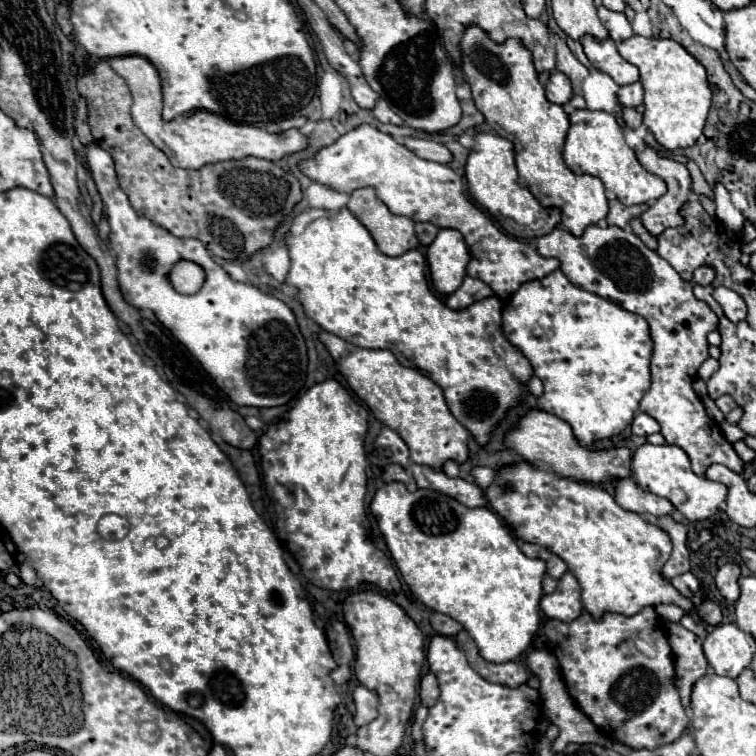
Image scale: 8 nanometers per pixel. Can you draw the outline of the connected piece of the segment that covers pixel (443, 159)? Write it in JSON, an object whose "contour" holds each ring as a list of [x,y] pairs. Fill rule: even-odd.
{"contour":[[[404,138],[404,146],[424,160],[432,160],[432,162],[438,162],[438,164],[450,164],[452,162],[452,152],[440,142]]]}

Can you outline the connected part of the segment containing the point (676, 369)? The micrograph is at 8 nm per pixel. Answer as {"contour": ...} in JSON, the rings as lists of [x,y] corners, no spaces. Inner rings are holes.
{"contour":[[[592,224],[582,236],[574,236],[566,228],[558,226],[536,240],[536,250],[542,256],[558,258],[560,270],[570,278],[570,282],[574,282],[574,286],[582,286],[584,290],[646,318],[654,342],[650,362],[652,384],[640,400],[640,412],[652,416],[660,424],[662,436],[668,444],[680,446],[688,454],[692,470],[698,476],[716,462],[740,474],[744,462],[738,458],[734,446],[724,438],[718,422],[708,418],[702,400],[692,388],[698,376],[698,366],[708,358],[706,336],[718,326],[712,308],[694,296],[692,282],[682,280],[680,274],[634,232],[626,232],[618,226],[600,228]]]}

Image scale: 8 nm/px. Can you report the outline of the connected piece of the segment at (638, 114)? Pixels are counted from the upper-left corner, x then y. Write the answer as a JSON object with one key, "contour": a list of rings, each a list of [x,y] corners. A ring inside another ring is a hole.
{"contour":[[[644,106],[638,108],[624,108],[624,120],[630,128],[642,126],[642,116],[644,116]]]}

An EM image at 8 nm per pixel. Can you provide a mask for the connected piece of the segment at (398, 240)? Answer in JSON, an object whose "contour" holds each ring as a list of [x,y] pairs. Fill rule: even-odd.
{"contour":[[[360,188],[350,194],[348,210],[368,228],[376,246],[386,256],[400,256],[412,248],[418,248],[418,236],[414,222],[408,216],[396,216],[388,206],[378,200],[372,188]]]}

